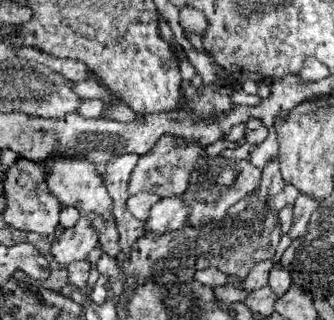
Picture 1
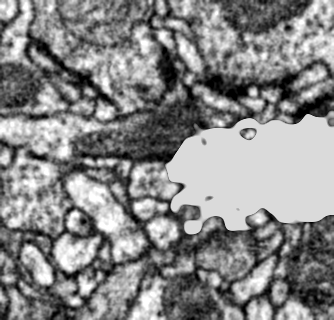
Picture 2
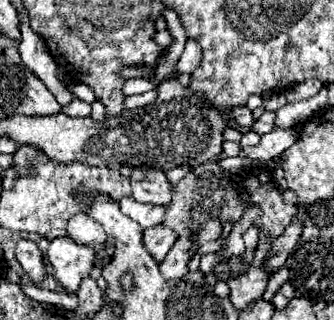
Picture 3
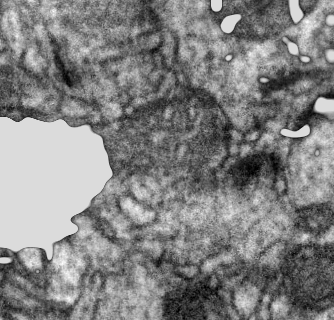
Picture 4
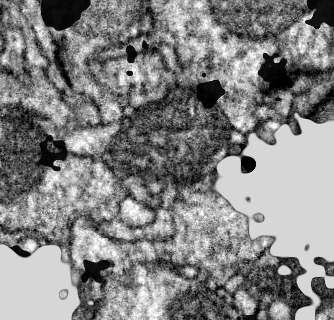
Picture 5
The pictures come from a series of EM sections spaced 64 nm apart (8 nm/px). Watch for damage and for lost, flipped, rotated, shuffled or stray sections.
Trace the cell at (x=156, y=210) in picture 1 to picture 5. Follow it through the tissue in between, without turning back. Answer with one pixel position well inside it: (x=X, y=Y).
(x=97, y=254)

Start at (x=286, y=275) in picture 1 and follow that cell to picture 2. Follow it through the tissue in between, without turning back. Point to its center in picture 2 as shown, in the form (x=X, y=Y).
(x=280, y=290)

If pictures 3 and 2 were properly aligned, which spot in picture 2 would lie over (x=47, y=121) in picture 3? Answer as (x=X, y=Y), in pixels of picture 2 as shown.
(x=43, y=117)

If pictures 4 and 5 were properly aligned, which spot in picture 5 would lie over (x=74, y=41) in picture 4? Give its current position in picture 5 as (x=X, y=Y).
(x=74, y=41)

